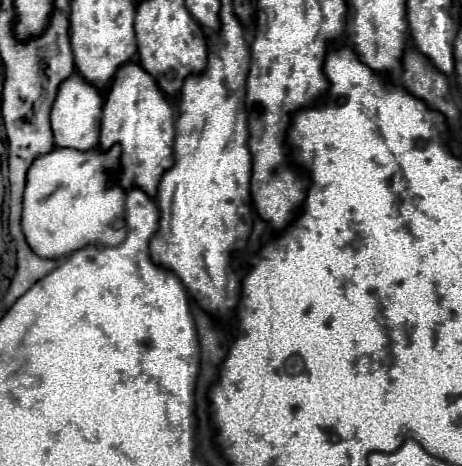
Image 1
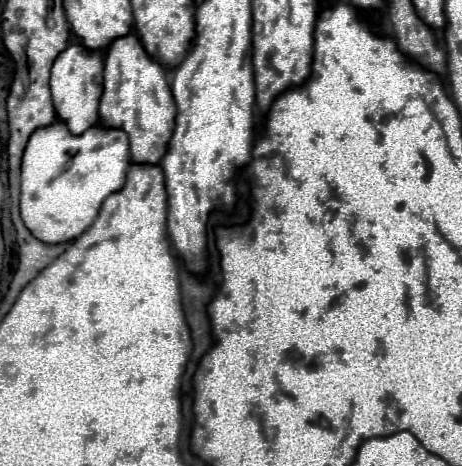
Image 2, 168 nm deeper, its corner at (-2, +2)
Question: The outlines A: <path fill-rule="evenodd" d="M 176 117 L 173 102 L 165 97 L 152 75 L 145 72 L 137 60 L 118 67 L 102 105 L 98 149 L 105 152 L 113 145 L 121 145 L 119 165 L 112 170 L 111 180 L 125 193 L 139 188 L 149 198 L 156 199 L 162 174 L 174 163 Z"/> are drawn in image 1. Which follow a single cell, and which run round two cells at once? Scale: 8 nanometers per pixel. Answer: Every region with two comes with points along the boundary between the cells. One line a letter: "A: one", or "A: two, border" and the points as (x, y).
A: one

